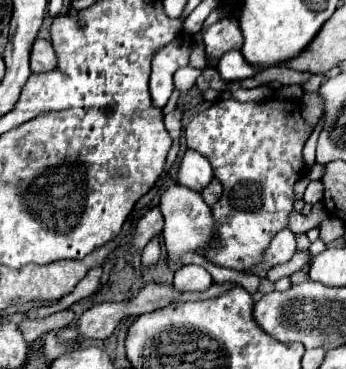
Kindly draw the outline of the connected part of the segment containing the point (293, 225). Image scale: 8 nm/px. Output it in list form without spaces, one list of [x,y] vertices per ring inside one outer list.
[[[318,202],[316,206],[312,206],[312,212],[310,212],[308,216],[302,216],[302,214],[298,214],[296,210],[290,212],[288,228],[290,228],[294,234],[302,234],[302,232],[308,232],[310,228],[316,228],[326,216],[328,216],[328,214],[326,214],[324,206]]]

